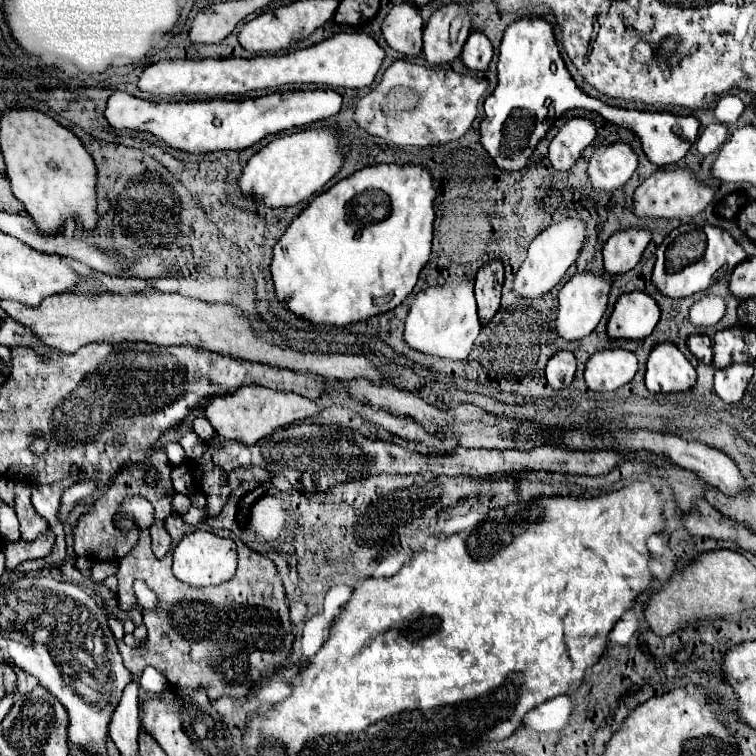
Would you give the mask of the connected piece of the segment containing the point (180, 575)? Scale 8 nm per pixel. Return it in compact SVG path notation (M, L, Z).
M196 530L186 534L174 548L174 576L190 586L214 586L230 580L236 572L236 544L232 538L220 538L212 532Z

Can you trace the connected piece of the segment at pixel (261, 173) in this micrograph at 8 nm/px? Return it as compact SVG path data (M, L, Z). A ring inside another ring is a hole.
M330 128L282 134L246 162L238 178L238 190L244 196L258 198L268 208L294 206L320 192L324 184L336 176L342 166L342 152L338 144L338 132Z

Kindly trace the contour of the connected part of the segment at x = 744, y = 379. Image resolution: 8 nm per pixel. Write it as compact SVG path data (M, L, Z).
M734 364L724 370L716 370L716 376L714 376L716 394L728 404L738 404L744 398L752 372L754 368L750 364Z

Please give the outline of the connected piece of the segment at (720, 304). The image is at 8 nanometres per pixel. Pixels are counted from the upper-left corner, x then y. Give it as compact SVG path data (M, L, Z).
M706 294L702 300L698 300L692 308L690 308L690 322L694 326L714 326L716 322L722 320L726 312L726 304L720 296L714 294Z

